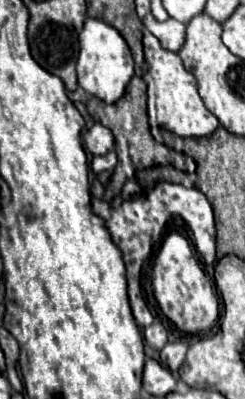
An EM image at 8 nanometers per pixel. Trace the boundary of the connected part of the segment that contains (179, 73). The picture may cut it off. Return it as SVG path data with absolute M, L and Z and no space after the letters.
M144 30L142 43L148 69L144 80L147 85L147 114L150 126L166 128L182 138L210 136L218 128L216 116L208 114L208 108L198 94L196 78L184 68L180 56L176 52L164 50L158 38L154 38L148 30Z

